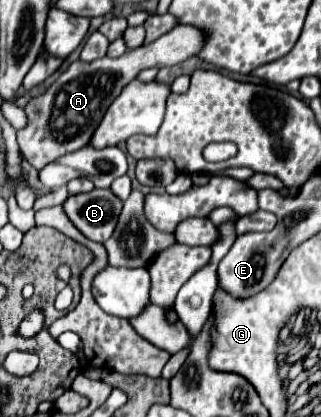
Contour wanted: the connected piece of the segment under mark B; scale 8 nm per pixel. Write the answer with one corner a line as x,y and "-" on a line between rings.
92,189
90,193
70,195
62,209
84,237
104,243
116,227
122,201
110,189

